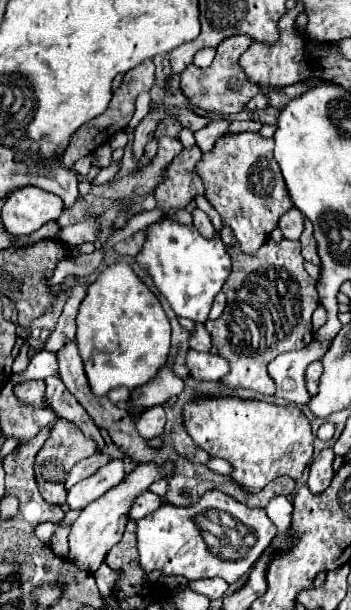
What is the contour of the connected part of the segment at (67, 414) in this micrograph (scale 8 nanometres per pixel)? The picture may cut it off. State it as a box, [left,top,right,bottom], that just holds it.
[45,375,103,451]

